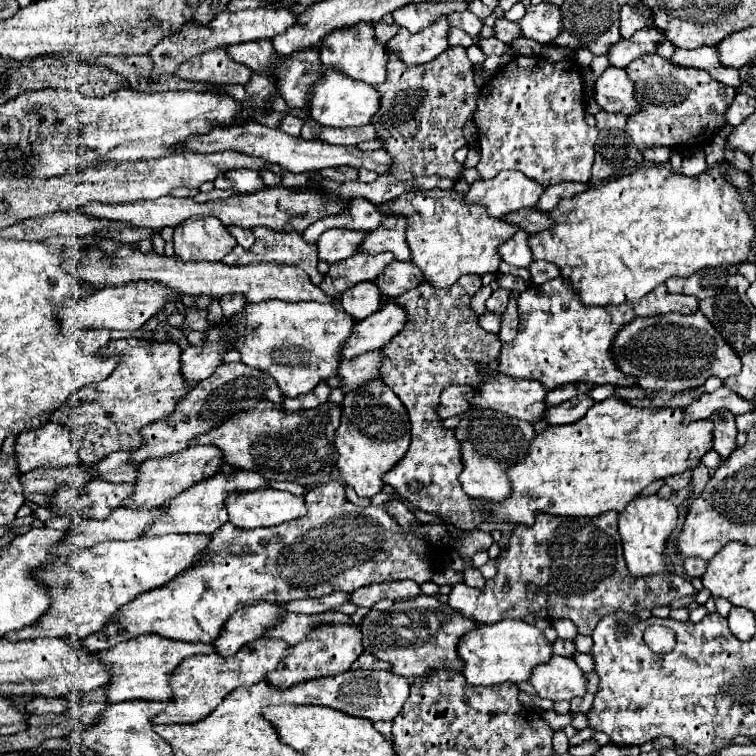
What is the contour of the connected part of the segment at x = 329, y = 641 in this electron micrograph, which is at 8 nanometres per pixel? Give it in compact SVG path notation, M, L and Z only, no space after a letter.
M326 624L326 626L318 626L308 640L292 646L290 656L284 658L278 666L278 670L274 670L268 676L270 684L276 686L292 686L296 682L304 682L310 678L322 678L322 676L336 676L342 672L348 672L352 662L364 652L362 646L362 638L360 638L360 630L354 626L344 626L344 624Z

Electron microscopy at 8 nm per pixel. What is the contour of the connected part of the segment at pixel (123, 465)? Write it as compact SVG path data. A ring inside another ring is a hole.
M112 452L108 458L94 464L92 470L98 478L108 482L136 482L136 466L130 456L132 452Z

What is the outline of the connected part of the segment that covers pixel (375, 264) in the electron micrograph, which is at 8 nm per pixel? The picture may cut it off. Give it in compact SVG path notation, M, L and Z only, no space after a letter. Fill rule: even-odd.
M356 252L346 260L330 264L330 270L326 272L320 288L326 294L332 294L332 298L340 298L340 294L344 294L344 290L350 290L354 284L364 280L376 280L380 270L384 270L384 266L390 266L394 260L396 260L394 254L388 252L380 254Z

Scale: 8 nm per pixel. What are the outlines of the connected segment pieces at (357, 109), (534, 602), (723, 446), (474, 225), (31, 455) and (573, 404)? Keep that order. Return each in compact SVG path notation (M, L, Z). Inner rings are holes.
M324 66L320 86L312 88L310 96L310 116L320 122L322 126L330 128L354 128L354 126L366 126L376 110L380 108L380 94L374 86L368 86L366 82L356 82L348 78L346 74L340 74L338 70L330 70Z
M618 512L580 520L564 518L564 522L562 516L536 514L534 526L516 526L508 550L496 568L496 576L486 580L482 590L454 584L448 604L480 624L494 624L504 618L526 618L528 614L552 620L568 618L580 634L590 636L606 614L616 610L652 610L696 592L696 588L678 574L670 574L670 578L668 574L656 574L646 580L634 578L632 574L628 576L618 534Z
M718 412L712 416L716 428L714 428L714 450L722 456L728 458L736 450L736 422L734 416L728 412Z
M440 188L410 190L406 194L402 194L400 198L394 198L392 202L382 204L380 208L386 212L392 212L396 216L402 214L408 218L406 240L412 250L412 262L424 272L424 276L430 284L440 286L440 288L452 286L464 274L484 276L488 272L498 272L498 266L502 262L502 258L498 254L500 244L504 244L508 238L512 238L512 234L516 234L516 228L520 230L520 226L508 224L506 220L488 218L488 212L484 210L484 206L464 206L464 194L456 192L456 190L440 190Z
M46 422L40 428L26 430L16 440L16 462L20 472L30 472L36 468L66 468L78 466L80 456L76 454L70 432L66 426L56 422Z
M582 394L568 402L552 406L544 416L544 420L548 424L572 424L572 422L578 422L590 406L594 406L594 400L590 398L590 394Z

